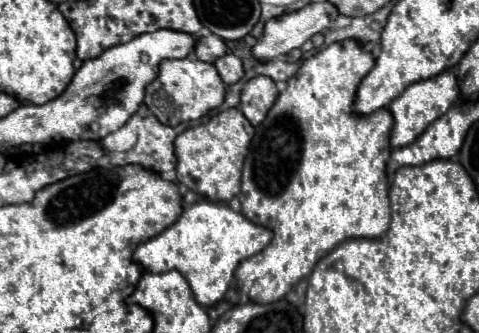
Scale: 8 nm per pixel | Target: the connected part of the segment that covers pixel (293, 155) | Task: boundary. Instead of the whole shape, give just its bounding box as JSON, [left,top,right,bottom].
[234,40,392,304]

